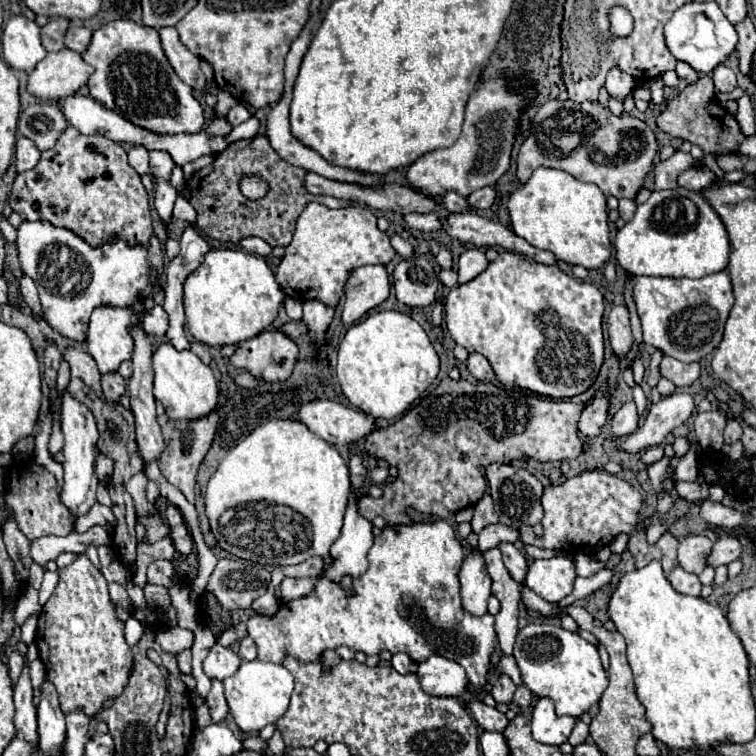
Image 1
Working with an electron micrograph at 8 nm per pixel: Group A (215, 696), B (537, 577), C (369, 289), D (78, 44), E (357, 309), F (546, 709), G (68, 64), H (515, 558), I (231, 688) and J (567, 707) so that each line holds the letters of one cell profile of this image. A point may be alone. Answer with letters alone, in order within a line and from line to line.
A
B
C E
D
F
G
H
I
J

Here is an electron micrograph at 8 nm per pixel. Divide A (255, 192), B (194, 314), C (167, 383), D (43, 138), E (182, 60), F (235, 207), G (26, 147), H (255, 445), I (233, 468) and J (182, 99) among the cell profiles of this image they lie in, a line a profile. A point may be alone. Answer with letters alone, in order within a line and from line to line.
A
B
C
D
E
F
G
H I
J

